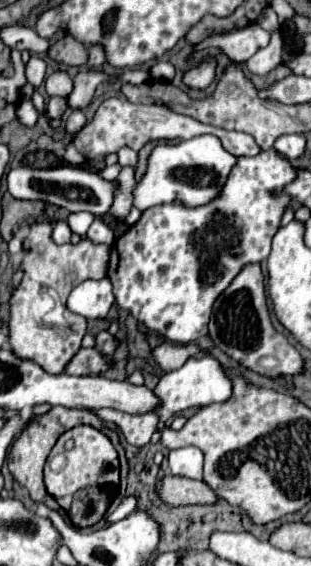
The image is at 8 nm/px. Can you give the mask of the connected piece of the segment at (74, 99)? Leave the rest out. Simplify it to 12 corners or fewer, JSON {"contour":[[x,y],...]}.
{"contour":[[79,71],[73,91],[67,97],[71,109],[85,109],[91,103],[97,85],[110,75]]}

